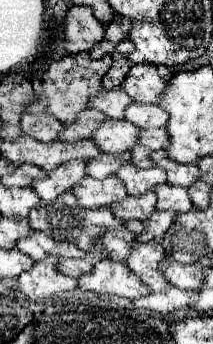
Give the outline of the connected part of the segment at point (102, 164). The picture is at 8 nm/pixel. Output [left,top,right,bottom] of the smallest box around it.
[88,153,130,179]

